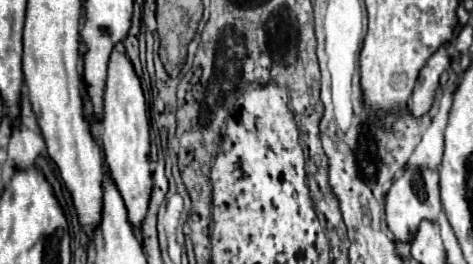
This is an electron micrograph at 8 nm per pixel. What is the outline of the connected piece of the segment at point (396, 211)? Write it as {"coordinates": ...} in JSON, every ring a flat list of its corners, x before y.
{"coordinates":[[406,166,404,174,392,184,386,194,386,222,394,238,400,242,410,242,418,230,418,224,426,220,436,220,442,210,440,192,438,192,438,172,428,168]]}

